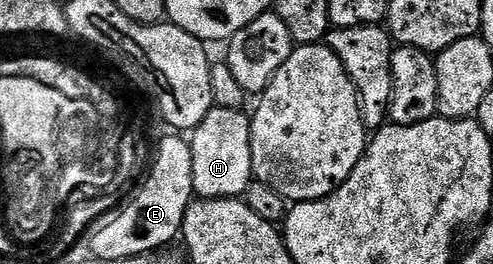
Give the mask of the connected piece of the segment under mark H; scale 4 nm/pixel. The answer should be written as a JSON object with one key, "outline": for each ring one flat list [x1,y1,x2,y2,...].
{"outline":[[213,107,190,134,193,190,203,199,239,199,253,181,251,172,251,117,239,109]]}

